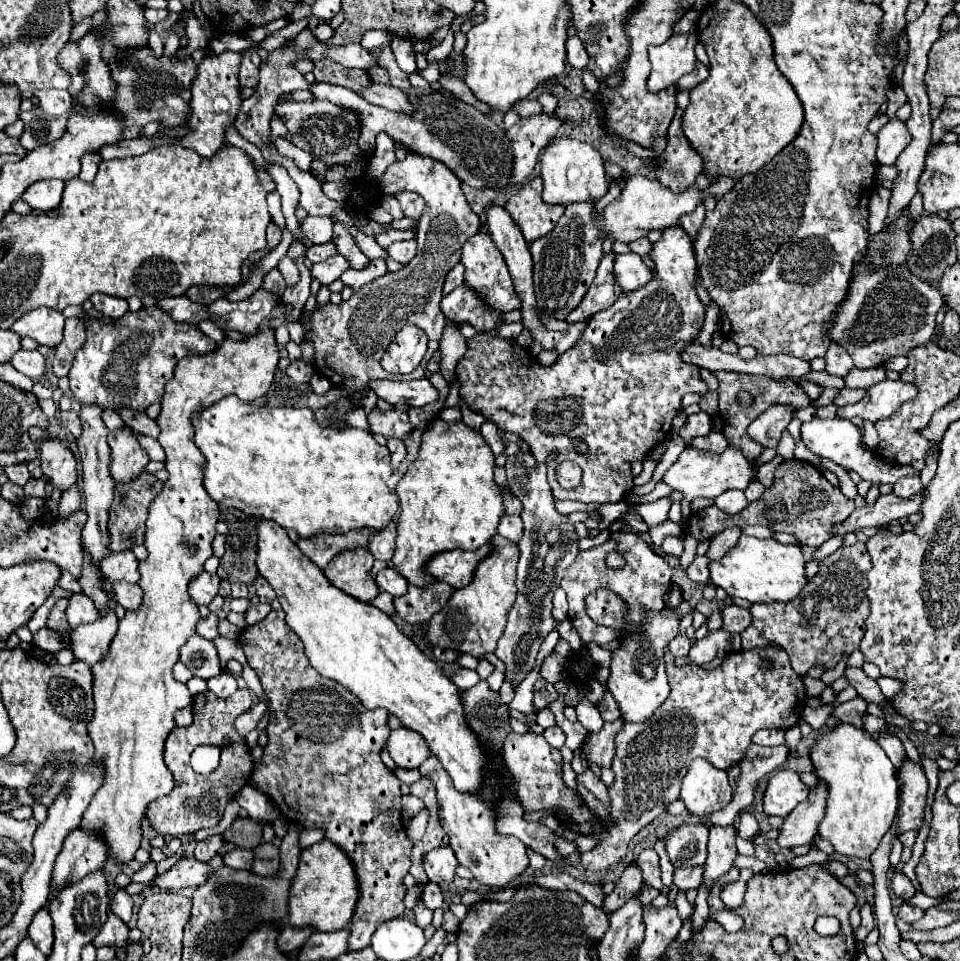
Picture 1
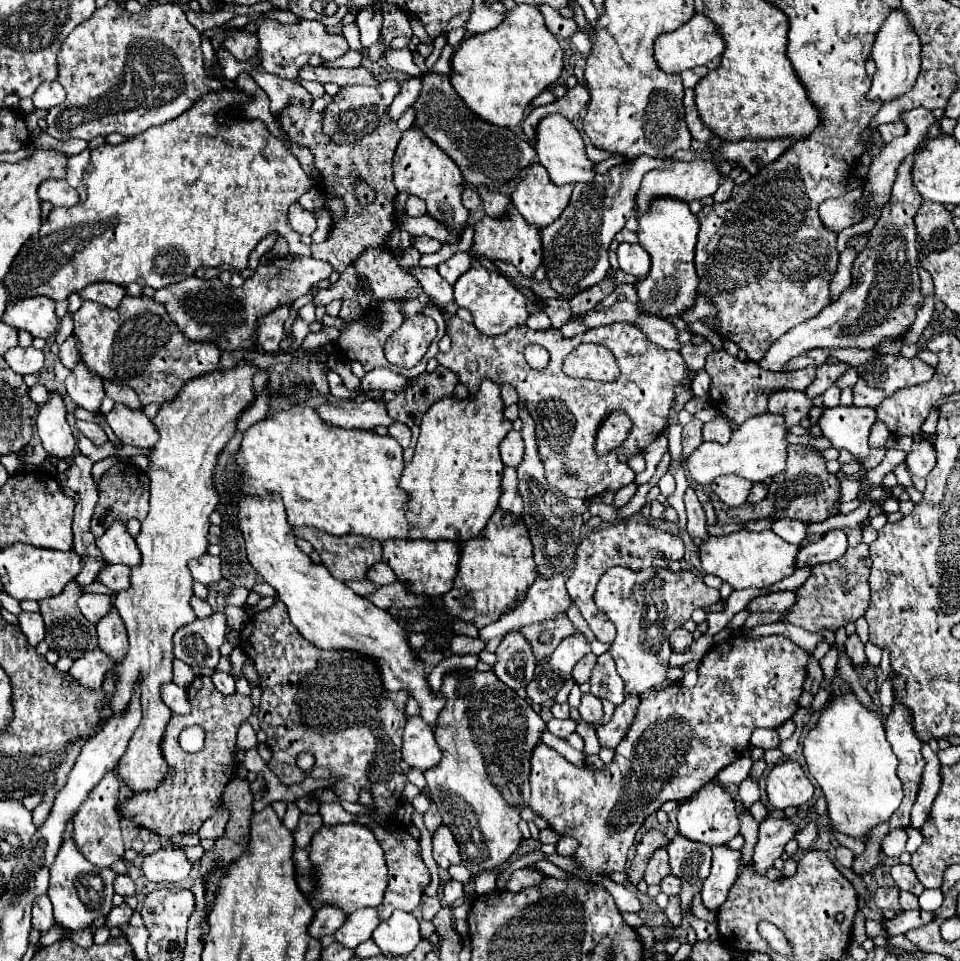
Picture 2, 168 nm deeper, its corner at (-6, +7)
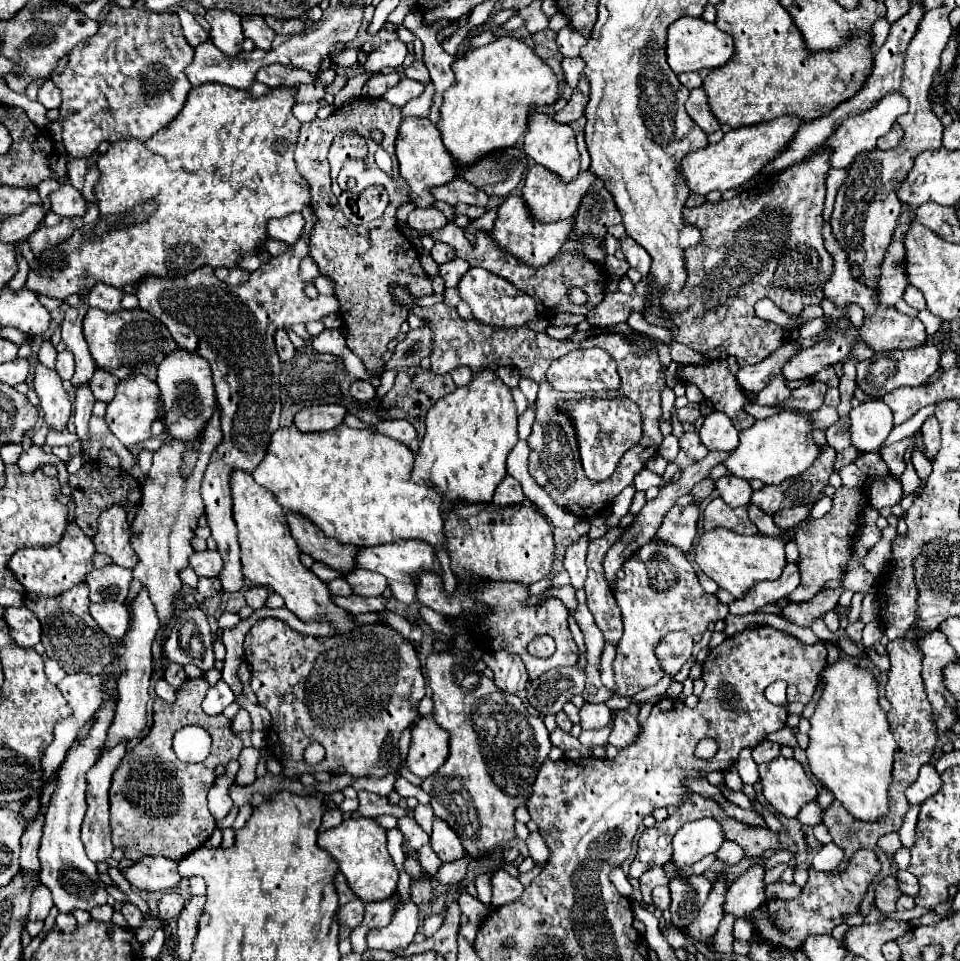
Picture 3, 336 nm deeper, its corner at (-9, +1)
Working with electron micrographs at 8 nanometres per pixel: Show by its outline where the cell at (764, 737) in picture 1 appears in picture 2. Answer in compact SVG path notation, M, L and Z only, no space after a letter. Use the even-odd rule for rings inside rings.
M754 730L754 734L752 734L752 746L754 748L764 748L764 750L768 750L768 748L778 748L778 744L780 744L780 738L778 738L778 732L776 730Z

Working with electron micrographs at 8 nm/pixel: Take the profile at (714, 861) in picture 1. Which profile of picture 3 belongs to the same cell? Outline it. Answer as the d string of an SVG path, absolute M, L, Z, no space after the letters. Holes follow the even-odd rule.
M719 874L707 902L701 906L697 918L687 926L687 932L691 936L695 936L697 940L707 940L717 932L717 926L723 918L723 904L725 904L727 890L729 890L729 882L725 874Z

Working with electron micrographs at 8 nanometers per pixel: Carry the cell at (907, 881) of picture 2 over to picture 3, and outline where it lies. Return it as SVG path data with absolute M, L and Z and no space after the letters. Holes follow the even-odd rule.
M899 870L897 880L899 880L899 888L901 888L903 894L909 894L913 898L919 894L919 882L909 870Z

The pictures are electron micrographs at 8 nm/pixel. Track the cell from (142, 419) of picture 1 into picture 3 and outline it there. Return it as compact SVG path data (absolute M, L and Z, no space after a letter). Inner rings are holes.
M97 370L97 374L93 374L91 392L97 400L107 404L115 398L117 384L119 384L119 378L113 378L113 374L105 374L105 370Z

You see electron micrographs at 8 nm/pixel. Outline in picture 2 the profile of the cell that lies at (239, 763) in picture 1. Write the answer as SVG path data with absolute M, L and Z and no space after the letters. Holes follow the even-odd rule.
M198 676L186 688L192 712L188 716L172 714L168 728L162 740L162 754L168 762L168 776L154 792L134 792L126 798L118 810L120 816L148 828L160 836L174 836L180 832L198 832L200 826L214 814L214 808L220 802L224 786L232 780L236 772L236 734L238 728L248 716L252 714L252 700L250 696L242 696L234 692L232 696L220 694L208 676ZM200 724L206 730L206 744L204 750L198 754L186 754L178 746L178 734L188 728Z

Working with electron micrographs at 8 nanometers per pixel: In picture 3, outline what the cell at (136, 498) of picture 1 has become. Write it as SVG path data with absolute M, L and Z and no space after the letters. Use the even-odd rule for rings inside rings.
M85 462L77 474L69 476L69 486L71 486L71 498L75 500L75 516L77 516L77 526L93 538L97 534L97 518L101 512L105 512L111 506L121 506L123 510L131 512L137 510L141 504L141 482L133 478L127 470L123 468L109 468L101 462Z

